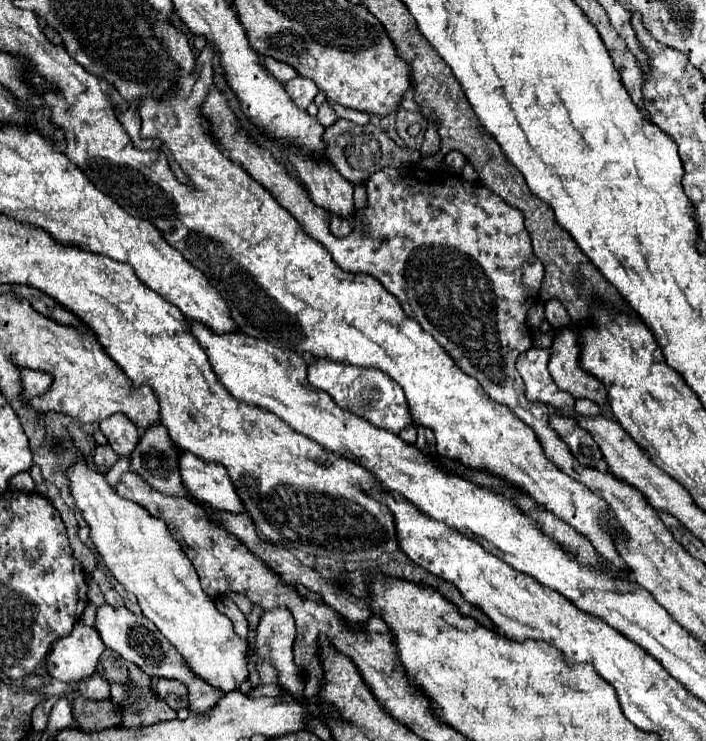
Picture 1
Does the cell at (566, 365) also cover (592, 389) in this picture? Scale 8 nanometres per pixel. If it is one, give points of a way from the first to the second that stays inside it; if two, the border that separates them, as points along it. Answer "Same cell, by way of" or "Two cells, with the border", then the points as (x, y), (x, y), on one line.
Same cell, by way of (578, 379)

